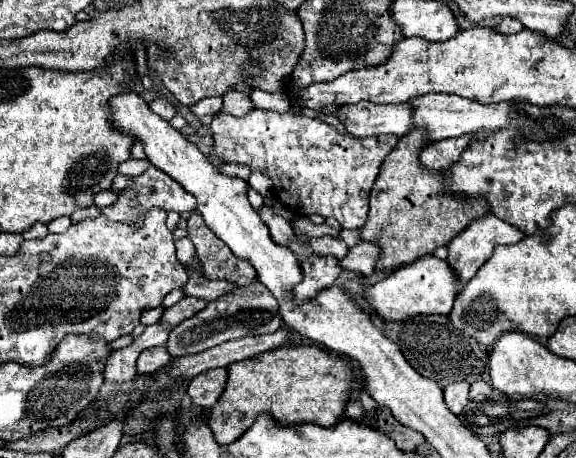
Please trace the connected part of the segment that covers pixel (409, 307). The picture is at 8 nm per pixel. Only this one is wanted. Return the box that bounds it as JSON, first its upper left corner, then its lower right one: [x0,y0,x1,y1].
[364,256,456,322]

